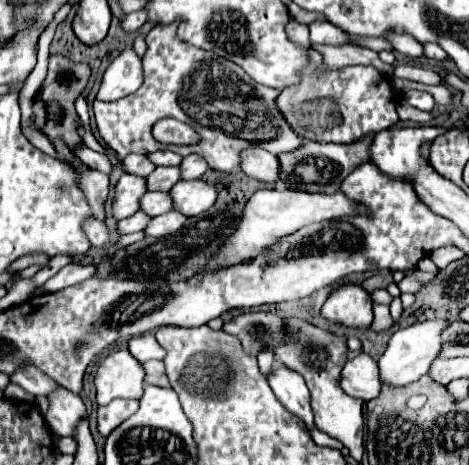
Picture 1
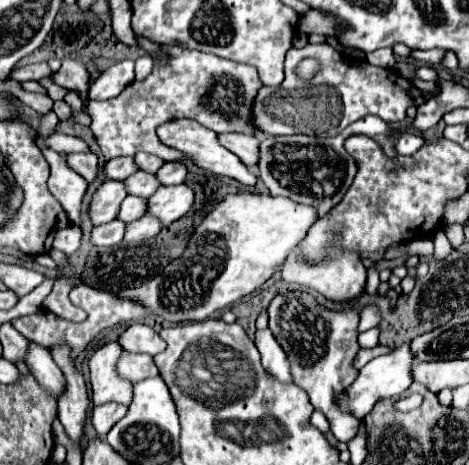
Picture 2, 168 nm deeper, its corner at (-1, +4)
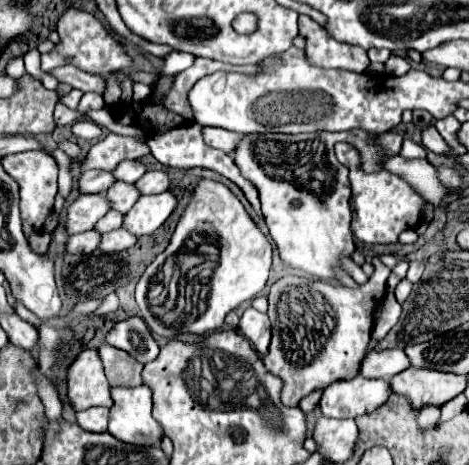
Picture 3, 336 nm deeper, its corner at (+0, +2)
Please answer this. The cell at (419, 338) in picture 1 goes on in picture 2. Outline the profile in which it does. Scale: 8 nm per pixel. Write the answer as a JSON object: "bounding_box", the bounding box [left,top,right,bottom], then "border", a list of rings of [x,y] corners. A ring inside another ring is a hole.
{"bounding_box":[334,344,414,420],"border":[[[402,344],[402,346],[394,346],[394,350],[386,356],[378,356],[372,362],[368,362],[358,378],[346,388],[342,390],[334,402],[338,402],[338,408],[344,412],[350,412],[352,416],[356,416],[358,420],[362,420],[362,416],[366,416],[372,406],[382,400],[382,398],[392,398],[392,396],[400,396],[402,392],[408,390],[408,386],[412,384],[412,364],[414,364],[414,354],[410,350],[410,344]]]}

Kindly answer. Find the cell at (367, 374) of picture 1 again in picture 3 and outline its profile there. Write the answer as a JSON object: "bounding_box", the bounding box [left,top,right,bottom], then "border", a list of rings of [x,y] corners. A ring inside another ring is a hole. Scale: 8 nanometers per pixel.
{"bounding_box":[361,348,409,378],"border":[[[401,348],[371,350],[361,362],[361,376],[365,378],[393,378],[409,368],[409,358]]]}

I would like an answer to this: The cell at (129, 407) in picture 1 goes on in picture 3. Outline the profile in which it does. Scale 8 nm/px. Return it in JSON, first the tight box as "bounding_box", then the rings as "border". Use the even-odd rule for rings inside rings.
{"bounding_box":[77,408,109,432],"border":[[[89,408],[77,412],[77,424],[89,432],[107,432],[109,410],[107,408]]]}

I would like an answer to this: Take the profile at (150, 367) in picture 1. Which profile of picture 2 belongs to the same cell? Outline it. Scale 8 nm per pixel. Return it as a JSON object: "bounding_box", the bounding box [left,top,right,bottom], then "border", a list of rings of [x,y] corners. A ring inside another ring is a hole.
{"bounding_box":[116,352,158,382],"border":[[[122,352],[116,364],[116,372],[118,376],[130,382],[140,382],[144,378],[158,376],[158,368],[150,354],[132,354],[132,352]]]}

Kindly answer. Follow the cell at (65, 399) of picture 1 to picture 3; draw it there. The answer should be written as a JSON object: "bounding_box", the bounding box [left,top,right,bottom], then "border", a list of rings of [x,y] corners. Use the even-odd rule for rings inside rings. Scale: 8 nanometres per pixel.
{"bounding_box":[1,314,37,352],"border":[[[17,314],[9,316],[9,318],[1,318],[1,328],[7,332],[9,336],[9,342],[27,350],[27,352],[33,352],[35,346],[37,346],[37,328],[31,326],[29,322],[21,320]]]}

